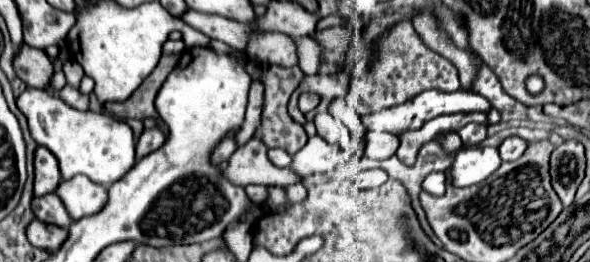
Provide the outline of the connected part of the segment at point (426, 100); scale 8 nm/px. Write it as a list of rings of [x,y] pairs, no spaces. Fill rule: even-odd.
[[[429,89],[429,91],[419,93],[417,97],[413,97],[407,103],[389,107],[389,109],[379,111],[379,113],[373,113],[373,115],[367,115],[363,121],[365,121],[365,127],[367,129],[379,129],[379,131],[387,131],[387,133],[393,133],[393,135],[401,135],[403,131],[417,131],[417,129],[421,129],[423,123],[427,123],[429,119],[439,117],[443,113],[471,113],[471,111],[489,113],[491,111],[491,103],[485,97],[481,97],[477,93],[471,93],[471,91],[445,93],[445,91]]]

